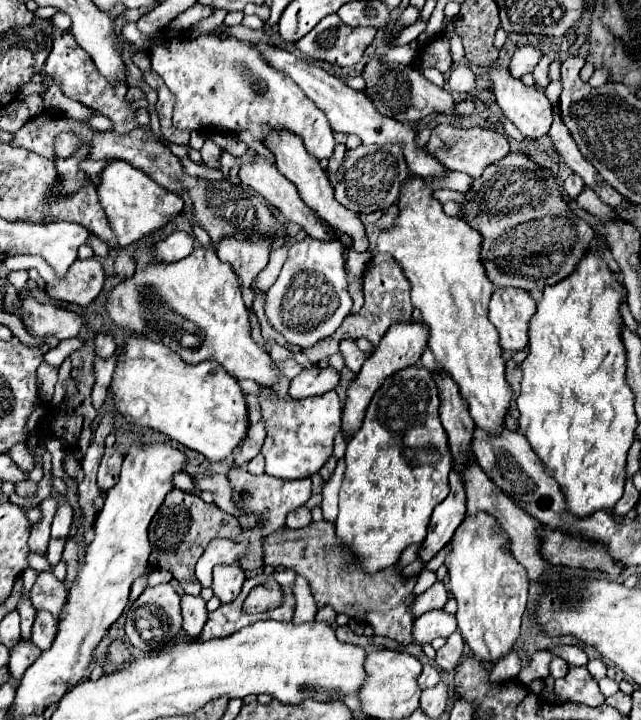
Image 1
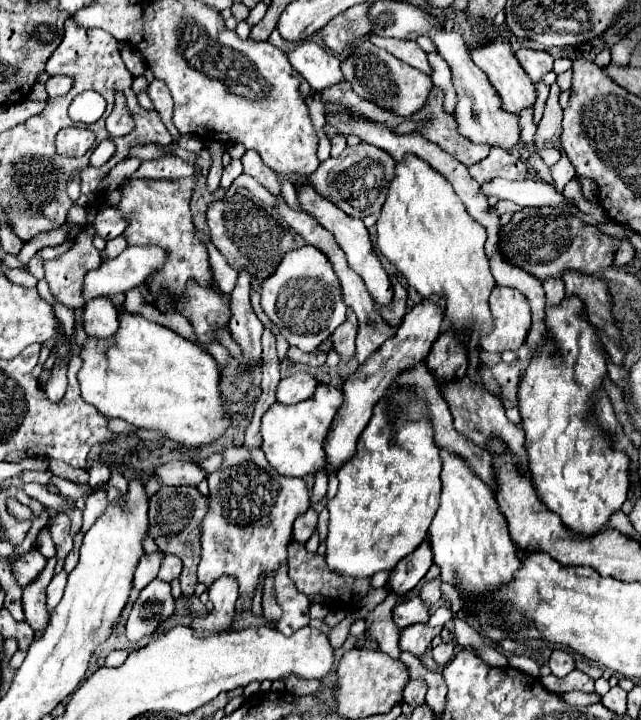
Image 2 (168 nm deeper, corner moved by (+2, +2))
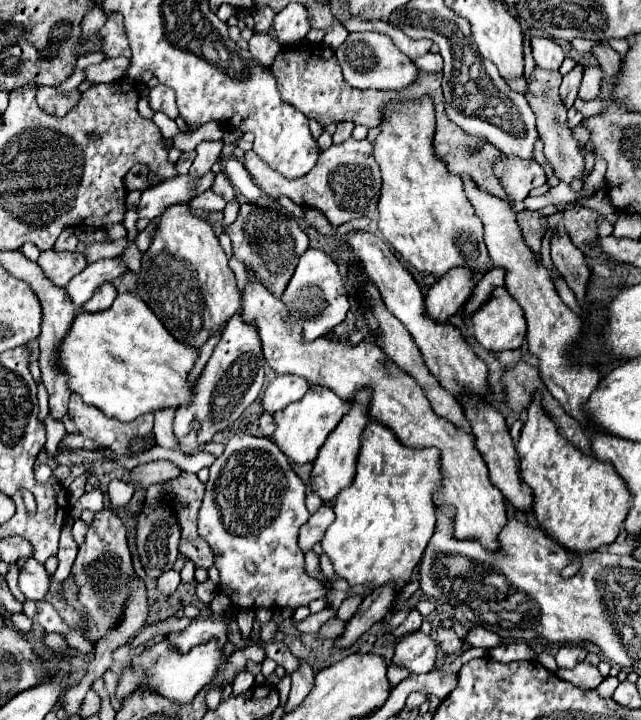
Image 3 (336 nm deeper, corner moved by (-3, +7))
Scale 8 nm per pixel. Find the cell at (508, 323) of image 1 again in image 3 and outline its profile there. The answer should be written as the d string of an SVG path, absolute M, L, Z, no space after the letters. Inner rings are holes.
M496 288L482 308L468 316L468 324L476 342L492 352L520 348L526 336L522 308L504 288Z

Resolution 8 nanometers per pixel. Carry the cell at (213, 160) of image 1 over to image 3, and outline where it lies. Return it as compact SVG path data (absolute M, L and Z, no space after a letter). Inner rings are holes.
M220 172L218 176L216 176L216 180L214 180L214 188L212 188L216 194L220 194L226 202L232 202L234 198L236 198L236 190L234 190L234 186L230 184L230 180L226 178L226 174L224 172Z

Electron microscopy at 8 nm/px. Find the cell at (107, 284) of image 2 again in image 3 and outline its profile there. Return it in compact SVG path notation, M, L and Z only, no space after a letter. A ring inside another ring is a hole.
M110 258L110 260L98 260L94 264L88 264L78 276L74 276L68 284L66 284L66 294L72 300L72 304L76 308L84 306L86 300L90 300L90 296L94 294L94 288L98 288L98 284L104 284L106 280L116 280L120 276L126 274L126 266L118 260L118 258Z

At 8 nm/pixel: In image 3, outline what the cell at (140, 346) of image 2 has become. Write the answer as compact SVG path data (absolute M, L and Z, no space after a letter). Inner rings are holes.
M128 292L128 294L118 294L116 300L114 300L114 304L112 304L108 310L102 310L102 312L78 312L78 314L76 314L76 318L74 318L74 322L72 322L68 334L62 338L62 344L58 346L56 366L68 376L68 388L70 388L72 392L80 394L86 404L92 404L92 406L100 408L106 416L114 416L114 418L118 418L118 420L122 420L122 422L128 422L128 420L134 420L134 418L138 418L138 416L142 416L142 414L146 414L146 412L158 410L158 408L166 408L166 406L176 408L176 406L180 406L180 404L186 404L186 400L190 400L190 388L192 388L192 384L186 380L186 376L188 376L188 372L192 370L196 358L198 358L198 350L186 348L186 344L178 344L178 342L170 336L170 332L166 332L166 328L162 328L162 322L154 316L154 312L150 312L150 308L148 308L136 294L130 294L130 292Z

